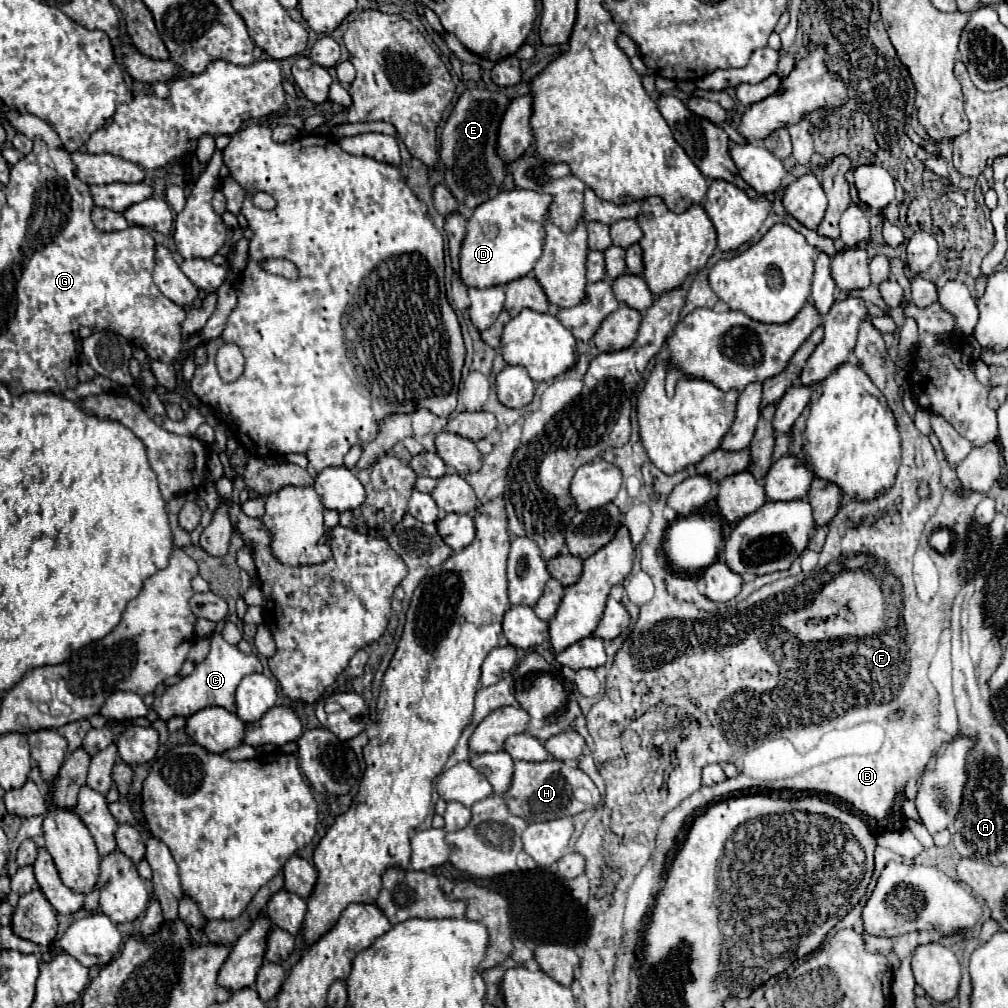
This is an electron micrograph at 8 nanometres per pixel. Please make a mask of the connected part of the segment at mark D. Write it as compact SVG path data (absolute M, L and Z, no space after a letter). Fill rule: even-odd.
M532 190L500 192L496 198L480 204L466 224L466 238L460 250L460 280L466 288L502 286L528 276L542 254L544 222L552 196Z

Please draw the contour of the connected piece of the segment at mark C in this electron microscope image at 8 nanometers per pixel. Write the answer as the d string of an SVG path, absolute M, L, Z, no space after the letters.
M214 632L210 636L208 656L200 664L196 664L190 676L184 676L180 682L168 686L162 696L154 698L154 710L164 722L168 722L174 716L188 718L194 712L210 708L210 706L220 706L220 708L226 708L228 712L236 712L236 702L234 702L236 686L246 674L254 674L254 672L262 672L260 658L256 654L240 652L236 646L230 646L218 632Z

